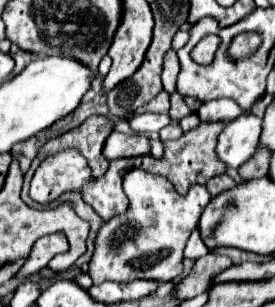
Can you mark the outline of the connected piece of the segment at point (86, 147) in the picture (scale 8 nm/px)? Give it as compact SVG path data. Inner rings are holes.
M86 119L80 127L50 139L40 153L36 155L36 159L32 161L30 171L24 175L24 182L21 191L22 200L30 207L35 207L35 202L29 196L29 189L34 171L40 167L40 163L56 153L68 151L68 149L76 149L80 155L84 155L87 159L90 169L94 175L102 175L108 169L108 159L104 159L102 155L102 145L106 141L106 137L112 133L112 121L108 119Z

